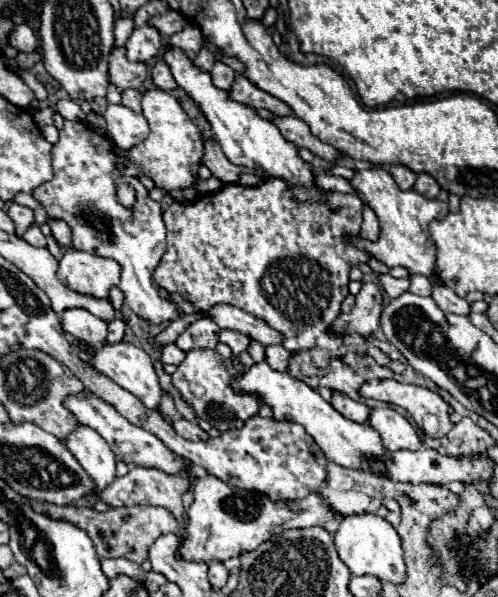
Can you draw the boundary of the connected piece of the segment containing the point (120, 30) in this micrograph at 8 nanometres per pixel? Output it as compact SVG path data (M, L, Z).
M123 16L115 22L115 46L123 46L127 42L127 36L133 32L133 20Z

